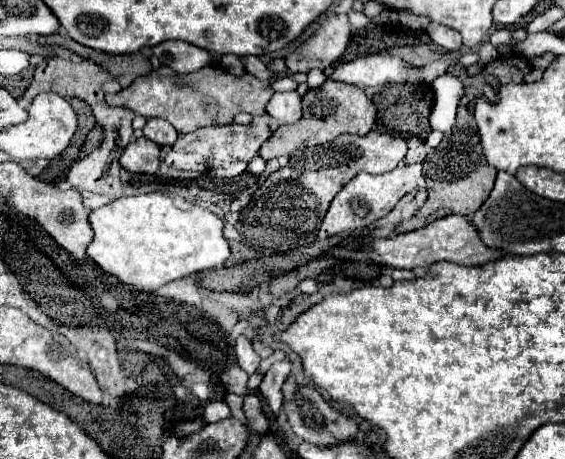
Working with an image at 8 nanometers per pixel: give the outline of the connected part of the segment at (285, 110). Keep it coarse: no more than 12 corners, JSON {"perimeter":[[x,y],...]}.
{"perimeter":[[275,92],[265,112],[279,124],[301,118],[297,92]]}

